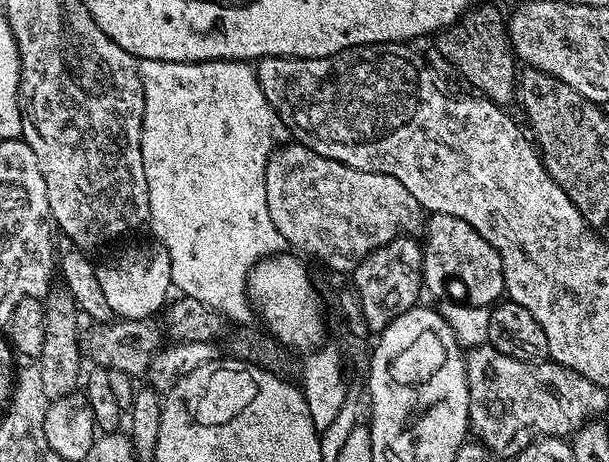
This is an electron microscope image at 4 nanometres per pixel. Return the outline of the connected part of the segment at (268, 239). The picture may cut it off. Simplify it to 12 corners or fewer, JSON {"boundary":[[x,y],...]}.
{"boundary":[[244,60],[140,61],[173,288],[245,326],[291,133]]}

